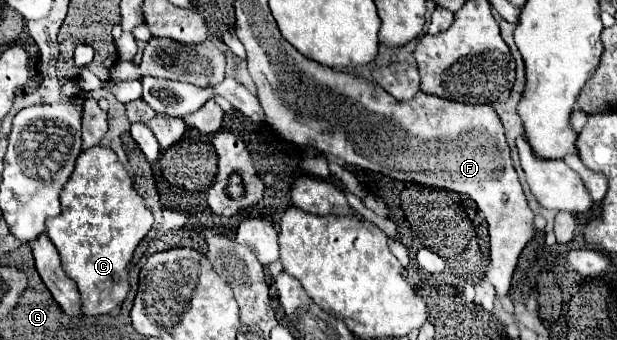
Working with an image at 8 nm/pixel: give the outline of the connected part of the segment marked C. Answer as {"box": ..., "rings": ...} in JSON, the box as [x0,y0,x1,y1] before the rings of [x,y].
{"box":[46,147,152,315],"rings":[[[106,147],[82,151],[68,183],[60,193],[62,213],[46,221],[46,235],[60,253],[62,269],[76,281],[82,313],[106,315],[122,305],[128,293],[128,263],[138,243],[152,229],[152,213],[132,187],[116,153]]]}

